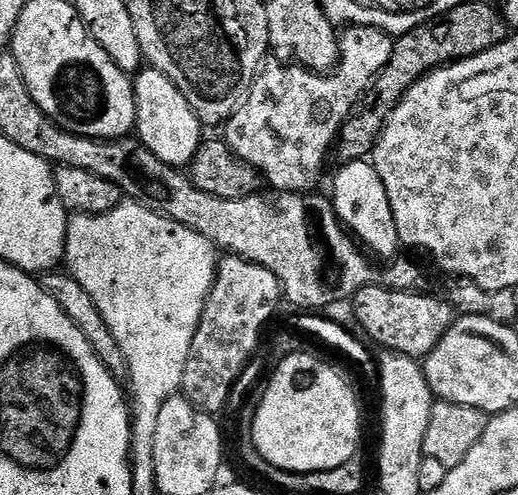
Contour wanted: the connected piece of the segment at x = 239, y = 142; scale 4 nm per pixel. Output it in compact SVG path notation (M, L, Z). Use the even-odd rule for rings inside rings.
M350 25L339 34L339 39L340 61L327 75L313 73L303 65L285 63L279 59L265 60L252 81L248 96L226 122L228 130L222 133L223 140L245 163L260 172L267 188L268 185L272 188L269 190L303 194L315 190L312 188L319 183L328 157L330 161L330 154L339 138L340 129L344 126L344 120L356 106L357 99L368 90L378 71L390 63L393 38L381 29Z

